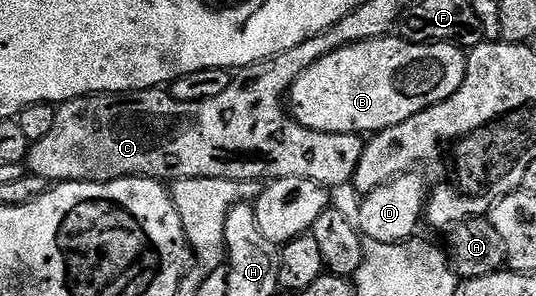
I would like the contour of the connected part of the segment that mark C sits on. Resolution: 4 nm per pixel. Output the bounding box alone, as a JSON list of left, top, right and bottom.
[28,19,366,189]

